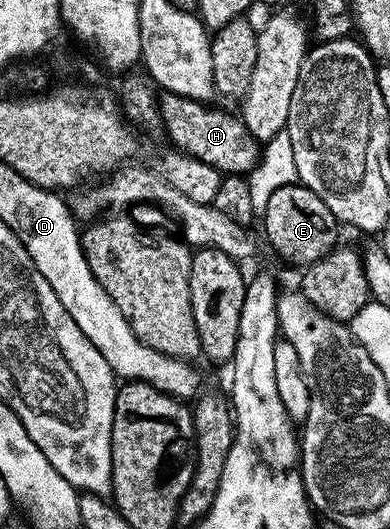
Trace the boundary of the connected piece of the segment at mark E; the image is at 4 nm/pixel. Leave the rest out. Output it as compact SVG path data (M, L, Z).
M298 182L281 186L270 196L269 206L265 206L261 220L263 232L272 248L285 259L300 266L315 264L340 243L341 225L335 219L333 210L329 210L329 206L325 206L325 202L321 202L321 198L313 194L313 190Z

